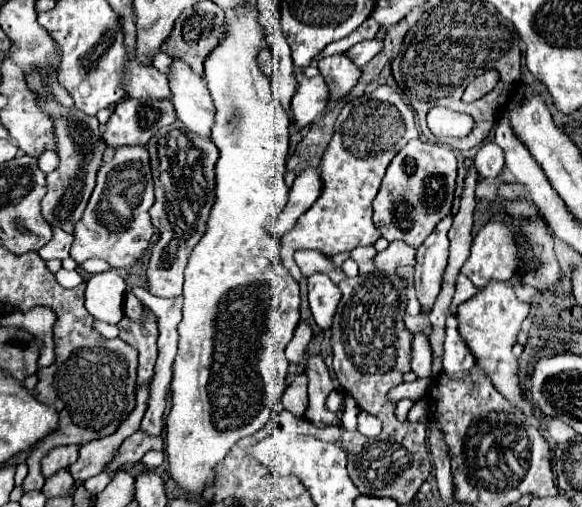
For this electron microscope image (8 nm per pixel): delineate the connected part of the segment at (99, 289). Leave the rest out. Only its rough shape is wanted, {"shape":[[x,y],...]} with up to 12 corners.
{"shape":[[116,270],[86,282],[86,308],[118,324],[126,282]]}

